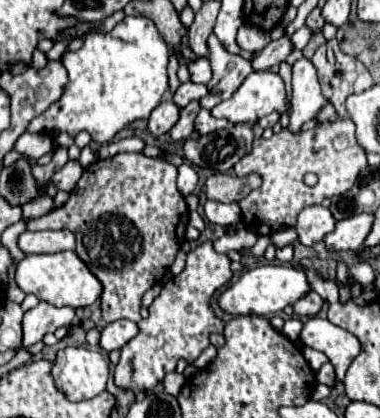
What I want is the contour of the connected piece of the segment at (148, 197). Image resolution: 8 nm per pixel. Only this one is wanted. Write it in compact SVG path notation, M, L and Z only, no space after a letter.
M119 153L111 159L95 161L89 165L81 179L77 181L75 189L71 191L69 201L53 209L51 213L27 221L29 231L47 231L47 229L69 229L75 239L77 247L75 253L79 259L89 267L89 271L101 281L103 293L101 293L101 311L103 319L107 323L119 321L119 319L129 319L137 323L141 319L139 309L141 309L141 297L145 295L147 289L155 285L155 277L163 277L165 271L171 267L177 251L181 249L179 237L177 237L177 227L189 217L187 205L183 195L179 193L177 185L177 167L161 161L161 159L151 159L145 157L143 153Z

